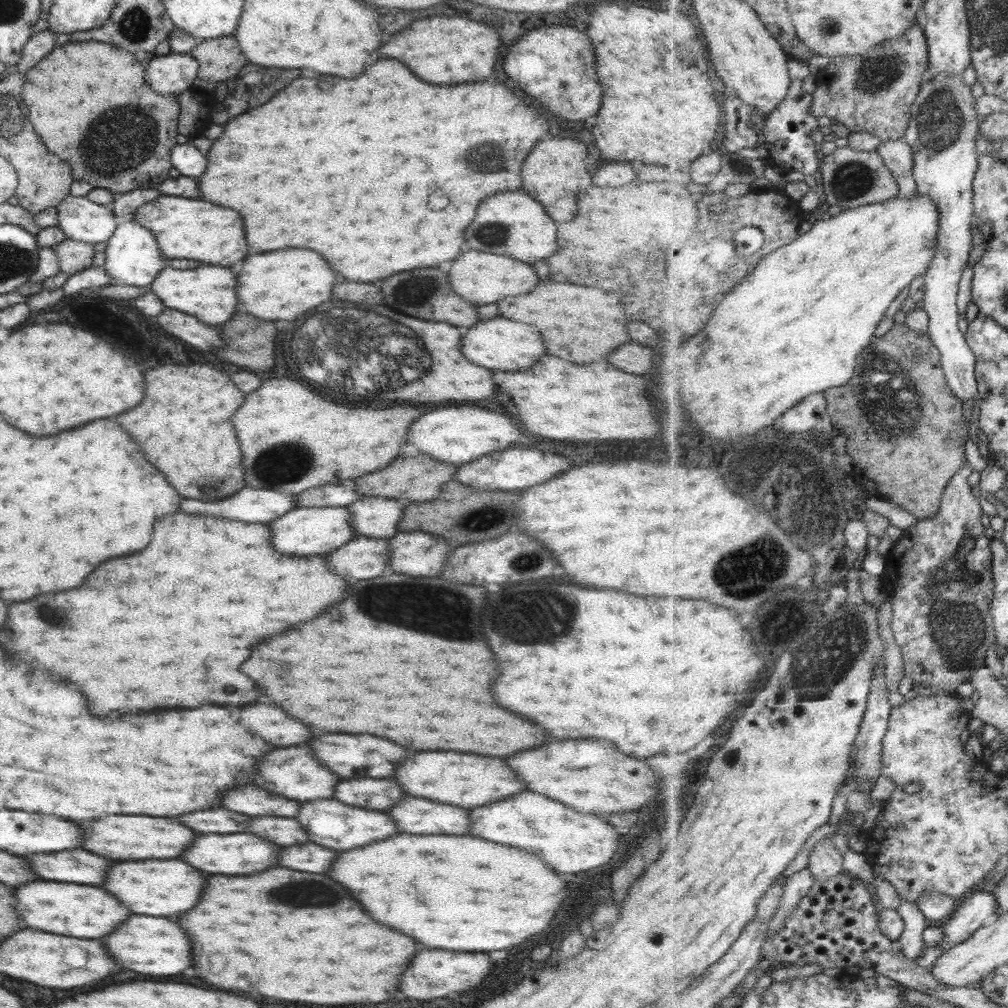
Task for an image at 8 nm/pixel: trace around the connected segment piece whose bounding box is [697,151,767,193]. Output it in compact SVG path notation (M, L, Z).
M723 151L723 166L717 176L705 186L700 187L698 193L723 192L729 184L737 182L751 184L758 176L763 178L763 170L767 164L760 158L756 163L743 158L738 153Z

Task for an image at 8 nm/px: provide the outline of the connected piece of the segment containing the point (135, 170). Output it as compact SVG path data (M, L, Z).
M95 41L66 42L64 45L55 46L51 53L47 54L24 74L21 98L26 108L29 108L28 119L33 124L33 130L35 130L35 134L47 149L47 152L61 158L63 162L70 166L73 180L82 180L95 188L103 188L111 193L124 193L135 189L156 188L160 182L167 179L167 171L171 168L169 153L171 148L176 145L175 136L177 135L176 126L179 105L175 95L157 94L148 87L143 80L144 67L144 63L135 61L133 55L109 43Z

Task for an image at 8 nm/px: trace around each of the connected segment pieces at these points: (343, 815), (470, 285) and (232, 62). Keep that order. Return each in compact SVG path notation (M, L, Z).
M317 799L315 802L302 802L298 806L294 819L303 826L309 842L319 844L329 850L351 850L365 846L375 840L383 840L395 834L395 824L383 814L383 811L361 810L359 807L347 806L337 800Z
M475 250L461 252L453 262L449 274L449 286L459 298L463 298L473 305L491 304L503 296L517 296L531 290L537 284L537 276L531 266L523 262L515 262L507 256L495 254L481 254Z
M232 35L197 41L188 53L199 66L196 77L216 83L235 76L245 62L245 58L241 58L241 50L237 48Z

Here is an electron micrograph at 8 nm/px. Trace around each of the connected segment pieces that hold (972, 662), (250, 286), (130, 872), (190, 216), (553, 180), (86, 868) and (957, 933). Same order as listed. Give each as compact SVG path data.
M967 464L951 478L938 513L934 517L918 519L917 524L903 531L886 555L884 583L892 605L890 628L902 653L904 676L913 684L933 688L933 692L953 692L957 686L970 683L971 673L985 666L987 652L998 637L991 614L995 588L992 539L985 536L985 520L981 519L983 510L973 486L969 486L971 474L973 470Z
M275 250L251 254L239 270L239 304L259 320L291 320L322 302L329 302L333 272L313 250Z
M147 860L147 862L115 862L103 878L103 890L115 896L133 914L175 916L189 910L203 888L203 874L181 860Z
M159 195L155 200L138 206L131 215L139 226L151 233L159 252L168 260L185 258L198 260L202 264L229 266L235 260L243 260L243 256L247 254L243 224L239 214L233 210L201 200Z
M551 138L545 142L537 142L527 158L521 164L521 186L531 198L535 198L547 216L555 222L569 222L575 212L575 190L581 186L589 186L589 174L583 166L585 158L585 146L573 138Z
M79 848L61 850L57 854L31 854L21 859L37 878L87 886L101 886L101 878L111 864L107 858L99 858Z
M977 891L959 899L951 918L939 923L945 934L941 947L949 951L966 942L979 928L997 921L998 916L999 901L993 892Z

